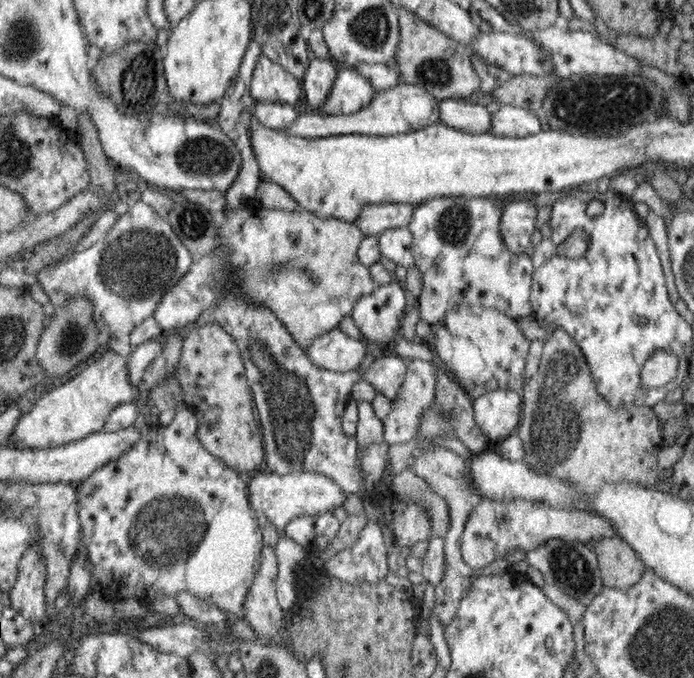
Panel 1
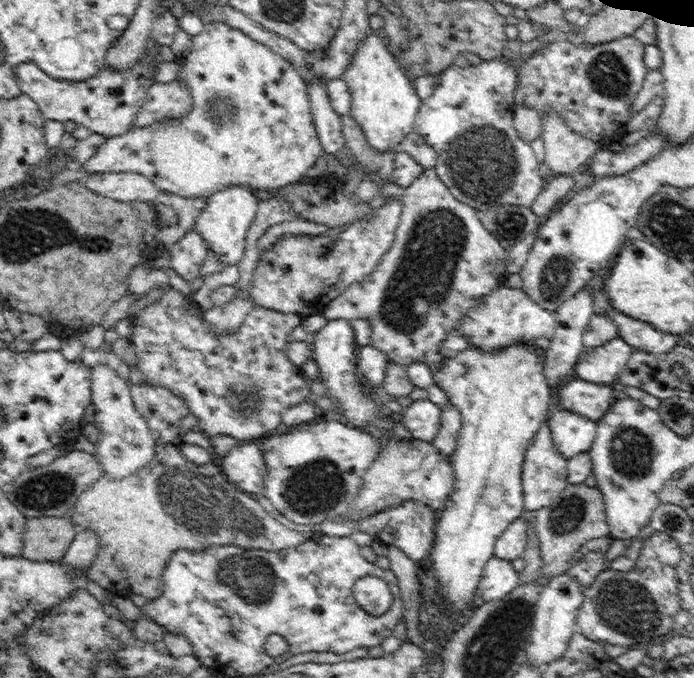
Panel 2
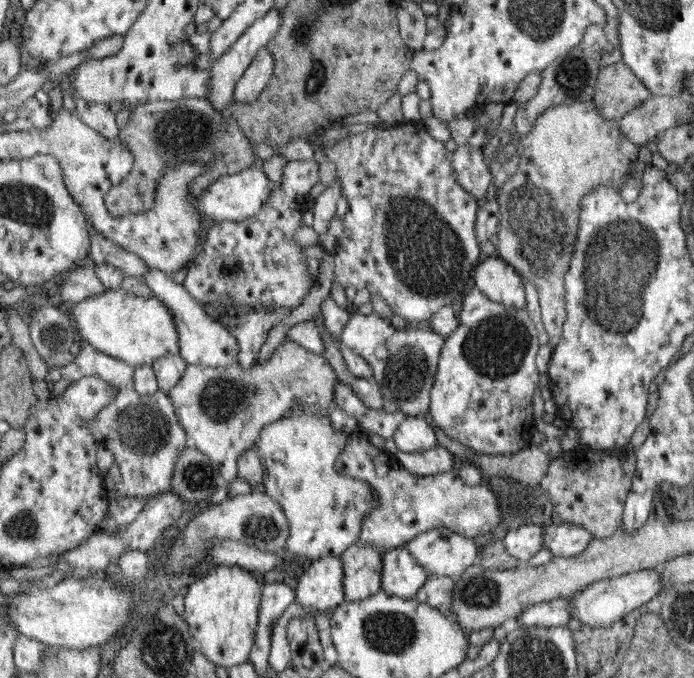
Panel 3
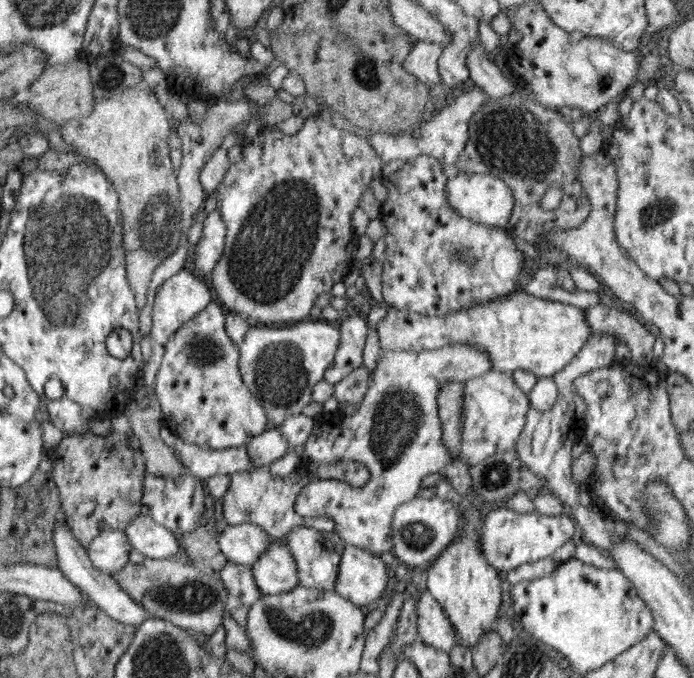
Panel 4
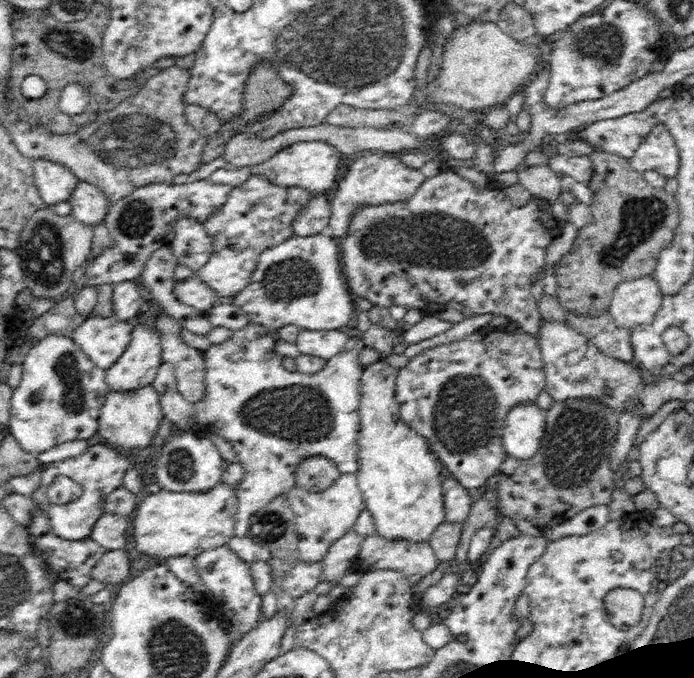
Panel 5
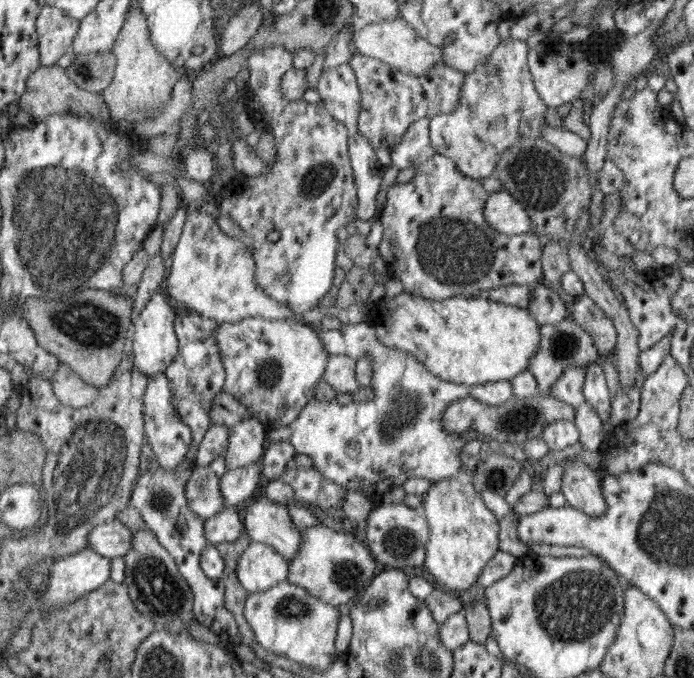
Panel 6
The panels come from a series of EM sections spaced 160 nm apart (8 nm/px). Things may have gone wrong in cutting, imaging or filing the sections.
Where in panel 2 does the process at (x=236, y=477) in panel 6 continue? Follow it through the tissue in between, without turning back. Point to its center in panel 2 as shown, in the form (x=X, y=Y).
(x=422, y=418)

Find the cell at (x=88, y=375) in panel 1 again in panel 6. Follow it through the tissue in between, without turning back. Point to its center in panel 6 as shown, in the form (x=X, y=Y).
(x=467, y=341)

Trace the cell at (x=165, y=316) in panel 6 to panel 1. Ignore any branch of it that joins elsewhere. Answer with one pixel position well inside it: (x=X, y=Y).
(x=496, y=414)

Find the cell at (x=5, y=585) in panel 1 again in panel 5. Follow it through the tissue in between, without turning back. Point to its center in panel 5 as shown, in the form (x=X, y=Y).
(x=566, y=586)

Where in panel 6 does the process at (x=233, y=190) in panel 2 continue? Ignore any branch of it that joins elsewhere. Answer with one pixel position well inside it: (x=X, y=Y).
(x=506, y=215)

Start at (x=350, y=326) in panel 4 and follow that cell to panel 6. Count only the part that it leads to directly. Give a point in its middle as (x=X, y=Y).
(x=340, y=372)

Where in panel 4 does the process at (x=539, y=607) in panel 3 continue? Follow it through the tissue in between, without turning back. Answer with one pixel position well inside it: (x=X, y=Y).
(x=73, y=560)

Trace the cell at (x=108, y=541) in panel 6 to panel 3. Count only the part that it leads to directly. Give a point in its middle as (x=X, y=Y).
(x=522, y=544)

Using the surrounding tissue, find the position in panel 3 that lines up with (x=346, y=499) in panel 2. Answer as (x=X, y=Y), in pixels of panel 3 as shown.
(x=502, y=375)

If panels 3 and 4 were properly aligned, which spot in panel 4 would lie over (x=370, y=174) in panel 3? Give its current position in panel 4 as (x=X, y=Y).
(x=323, y=174)

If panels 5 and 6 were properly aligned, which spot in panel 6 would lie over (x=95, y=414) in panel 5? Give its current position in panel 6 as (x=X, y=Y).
(x=332, y=602)

